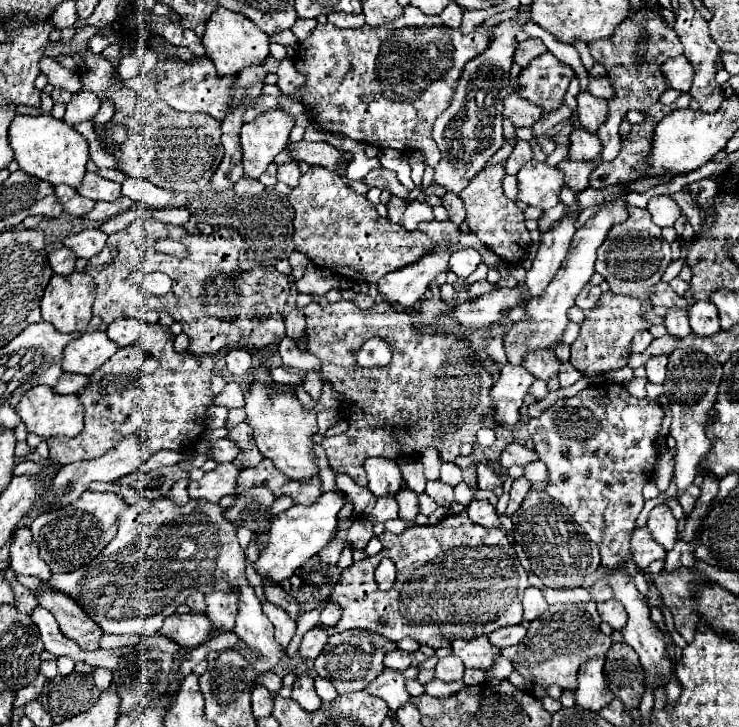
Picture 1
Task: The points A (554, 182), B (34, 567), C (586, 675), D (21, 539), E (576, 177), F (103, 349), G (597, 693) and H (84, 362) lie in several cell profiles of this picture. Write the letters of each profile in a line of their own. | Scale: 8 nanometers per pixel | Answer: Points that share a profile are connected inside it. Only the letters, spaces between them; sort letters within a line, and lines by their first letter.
A
B D
C G
E
F H

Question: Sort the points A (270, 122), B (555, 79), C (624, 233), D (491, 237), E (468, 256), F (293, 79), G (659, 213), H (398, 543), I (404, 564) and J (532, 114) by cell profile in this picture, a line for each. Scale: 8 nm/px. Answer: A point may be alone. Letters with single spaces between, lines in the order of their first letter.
A
B
C
D
E
F
G
H I
J

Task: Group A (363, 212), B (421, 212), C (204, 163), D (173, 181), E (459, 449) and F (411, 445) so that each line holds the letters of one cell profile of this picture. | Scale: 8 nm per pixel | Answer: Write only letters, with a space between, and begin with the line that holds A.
A
B
C D
E F

